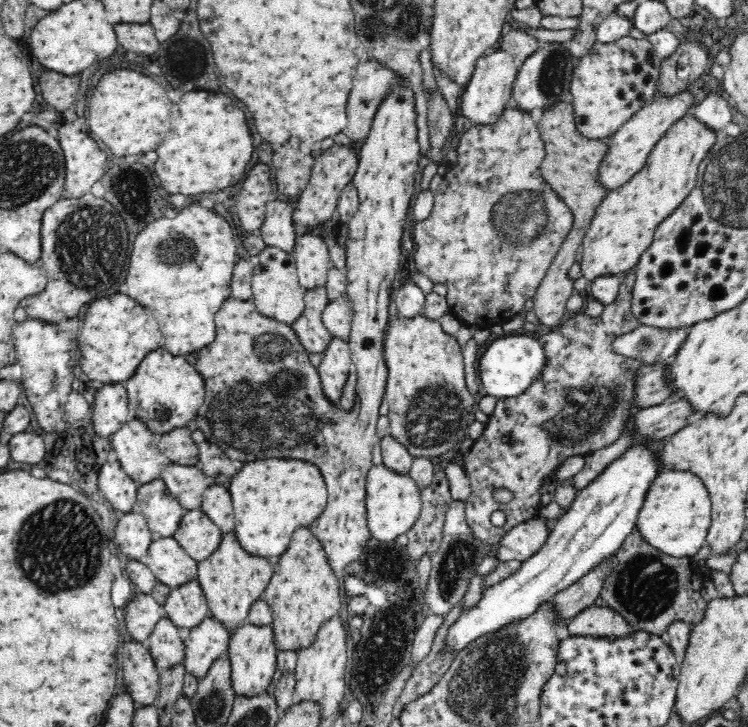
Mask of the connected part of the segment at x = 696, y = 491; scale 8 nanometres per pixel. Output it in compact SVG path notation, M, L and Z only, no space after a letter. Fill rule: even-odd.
M662 470L652 482L646 500L636 520L634 537L648 541L662 552L683 558L692 558L706 543L706 534L712 524L712 501L706 485L690 471Z

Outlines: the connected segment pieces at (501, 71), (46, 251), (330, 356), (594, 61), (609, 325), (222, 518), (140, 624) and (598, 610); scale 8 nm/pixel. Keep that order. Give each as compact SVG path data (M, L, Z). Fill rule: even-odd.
M499 47L478 58L472 79L463 90L458 115L470 119L475 125L497 122L511 98L518 71L519 66L512 54Z
M92 193L80 198L67 199L62 197L55 202L43 214L41 226L41 261L46 274L48 284L44 292L28 298L24 297L19 306L24 308L28 318L46 320L52 324L58 324L64 318L74 318L82 310L82 306L108 296L108 290L118 284L118 278L122 276L124 268L128 266L128 252L130 252L130 240L128 230L122 220L122 216L116 212L114 205L106 202L104 198L98 198Z
M334 336L328 348L324 350L324 358L317 368L323 393L330 399L330 402L333 402L334 408L338 408L340 394L344 390L344 384L353 366L350 345L347 341Z
M628 35L608 44L594 42L592 50L578 59L572 74L570 91L574 97L572 104L578 131L590 139L614 134L658 96L661 64L662 58L648 39Z
M631 269L622 275L622 284L618 296L612 304L605 305L599 317L590 317L583 311L568 319L562 326L552 330L542 330L538 341L544 349L546 365L532 381L526 392L516 397L516 406L510 406L508 412L502 412L506 406L498 404L496 412L489 416L483 433L473 442L469 452L463 454L462 465L471 484L470 496L463 501L465 517L474 538L487 546L487 554L496 552L502 536L522 522L534 519L540 513L540 488L546 478L554 477L562 462L570 456L588 455L600 448L606 448L616 442L624 432L626 424L632 422L634 406L634 376L643 366L641 360L617 354L612 348L612 341L621 334L636 330L640 325L638 317L632 313L632 288L636 273ZM498 488L510 490L514 497L508 503L500 503L492 494ZM502 510L506 514L504 526L492 525L492 512Z
M212 483L203 494L201 509L223 533L235 527L231 494L224 486Z
M135 592L126 602L126 626L130 639L145 643L156 624L167 616L167 612L156 599L148 594Z
M590 606L586 611L576 614L566 624L570 636L592 636L627 638L635 634L632 624L629 624L620 613L603 606Z

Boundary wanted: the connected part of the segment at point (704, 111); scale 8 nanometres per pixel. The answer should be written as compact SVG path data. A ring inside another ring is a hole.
M720 90L708 92L707 95L700 104L692 108L691 114L702 122L702 125L720 132L726 125L732 123L731 107Z

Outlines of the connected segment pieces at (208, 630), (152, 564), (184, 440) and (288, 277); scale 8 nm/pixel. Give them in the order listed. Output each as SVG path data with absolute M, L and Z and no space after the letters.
M212 616L191 629L188 637L183 640L185 656L182 663L185 666L185 671L198 679L206 676L206 672L210 670L214 661L218 660L229 648L230 637L230 631L226 631L226 627L222 623L218 623Z
M173 536L152 540L147 550L146 557L143 557L141 562L150 568L150 571L154 574L158 582L171 589L197 580L198 562L190 557Z
M186 426L157 435L157 448L172 463L195 466L199 460L199 448L191 434Z
M266 246L260 251L259 264L252 274L252 301L257 311L271 319L286 324L294 324L304 312L304 292L298 280L295 258L273 246Z

